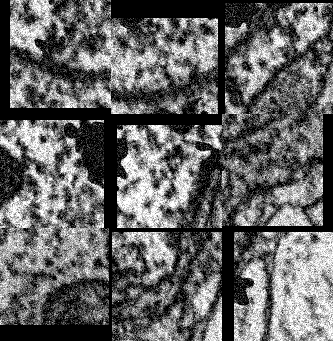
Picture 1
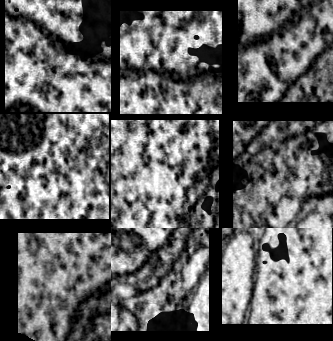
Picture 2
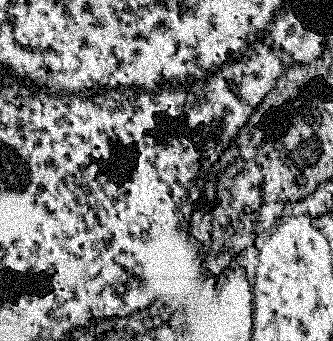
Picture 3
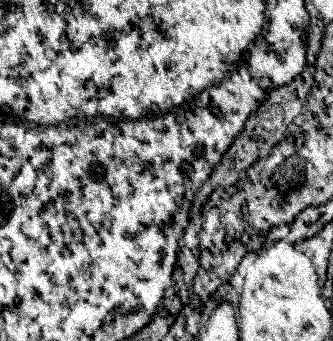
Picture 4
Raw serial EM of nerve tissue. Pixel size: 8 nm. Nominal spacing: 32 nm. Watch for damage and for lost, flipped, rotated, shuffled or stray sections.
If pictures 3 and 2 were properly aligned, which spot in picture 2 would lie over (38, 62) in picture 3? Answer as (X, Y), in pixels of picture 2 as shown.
(70, 27)

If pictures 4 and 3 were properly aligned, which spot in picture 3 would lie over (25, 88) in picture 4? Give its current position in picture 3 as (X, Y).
(45, 59)

